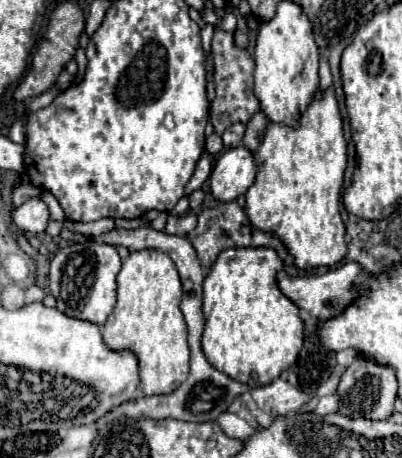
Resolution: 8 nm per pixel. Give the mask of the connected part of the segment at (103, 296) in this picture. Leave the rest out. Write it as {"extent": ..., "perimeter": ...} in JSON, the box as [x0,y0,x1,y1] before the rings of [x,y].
{"extent":[50,244,122,326],"perimeter":[[[70,244],[58,250],[50,262],[50,292],[56,298],[56,308],[78,320],[88,320],[102,326],[116,304],[116,274],[122,260],[110,244]]]}

